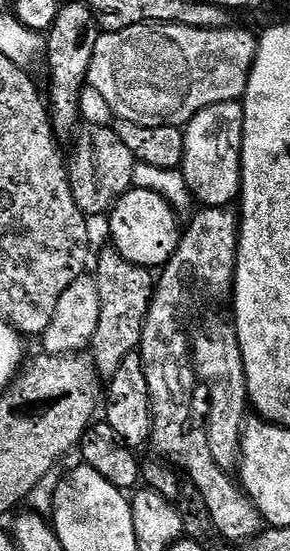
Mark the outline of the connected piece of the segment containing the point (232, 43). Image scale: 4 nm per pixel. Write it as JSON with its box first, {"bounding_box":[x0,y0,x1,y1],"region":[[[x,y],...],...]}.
{"bounding_box":[87,23,258,128],"region":[[[178,23],[131,25],[122,31],[107,31],[99,35],[87,83],[113,107],[114,116],[184,128],[195,114],[209,106],[238,102],[244,98],[258,42],[256,34],[235,27],[205,30]]]}

